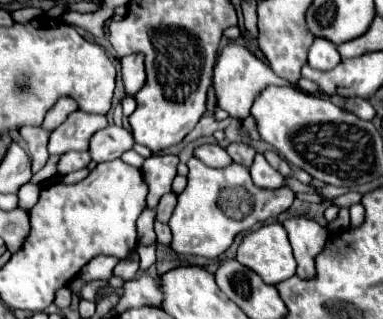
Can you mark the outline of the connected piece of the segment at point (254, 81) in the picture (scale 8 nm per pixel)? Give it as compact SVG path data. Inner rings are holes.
M227 45L219 61L215 65L215 77L213 77L213 89L217 97L217 107L225 109L231 117L241 117L245 119L249 115L249 109L255 101L255 97L269 85L287 85L285 79L277 77L271 67L263 65L257 57L253 57L245 47L241 45Z

